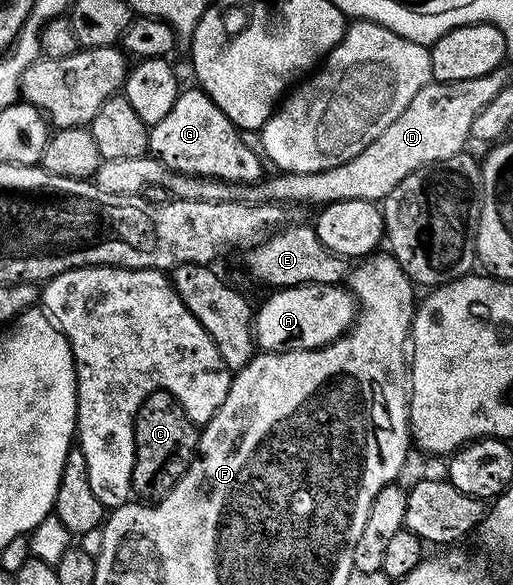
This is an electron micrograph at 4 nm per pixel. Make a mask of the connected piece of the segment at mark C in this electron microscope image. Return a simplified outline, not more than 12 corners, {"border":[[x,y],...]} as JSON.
{"border":[[156,391],[135,413],[133,495],[162,499],[197,458],[199,427]]}

